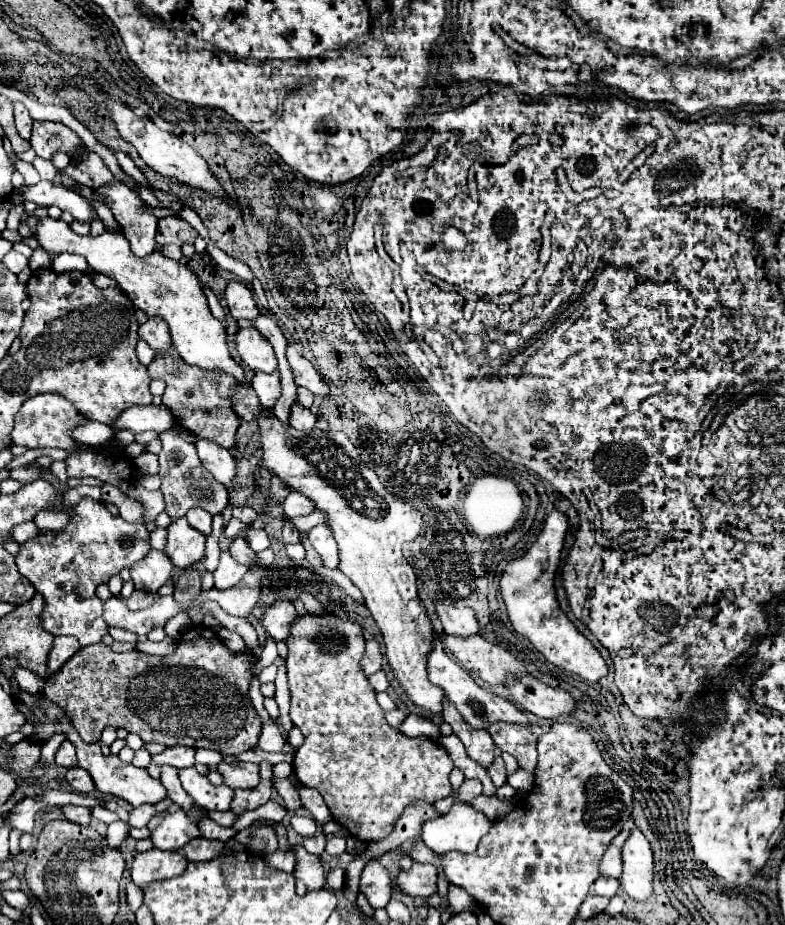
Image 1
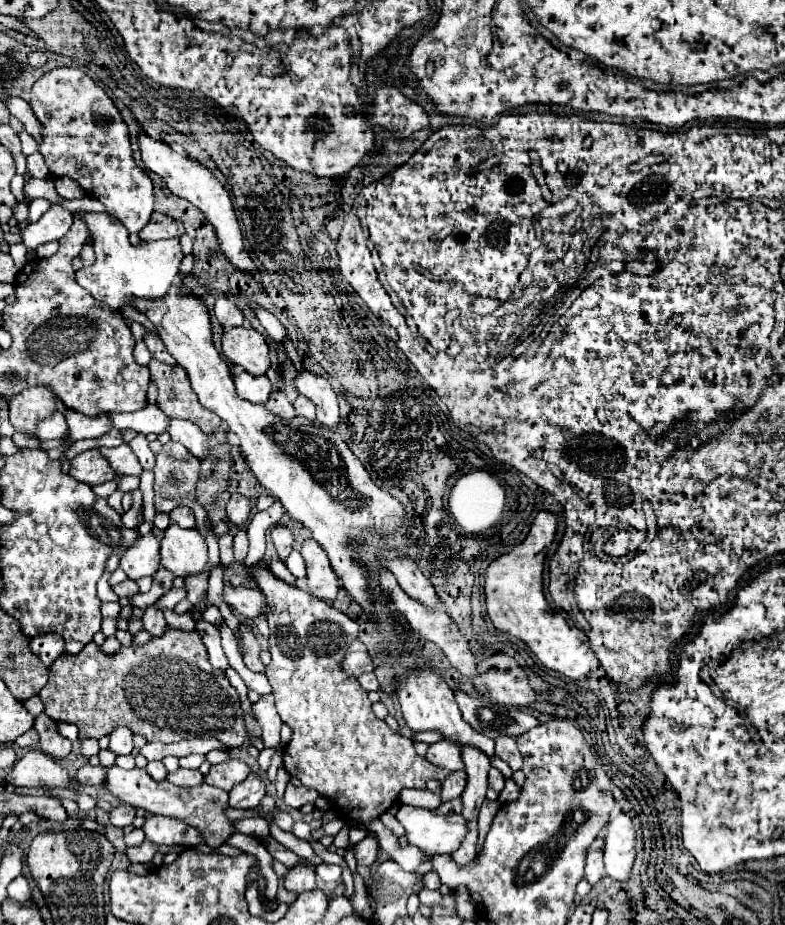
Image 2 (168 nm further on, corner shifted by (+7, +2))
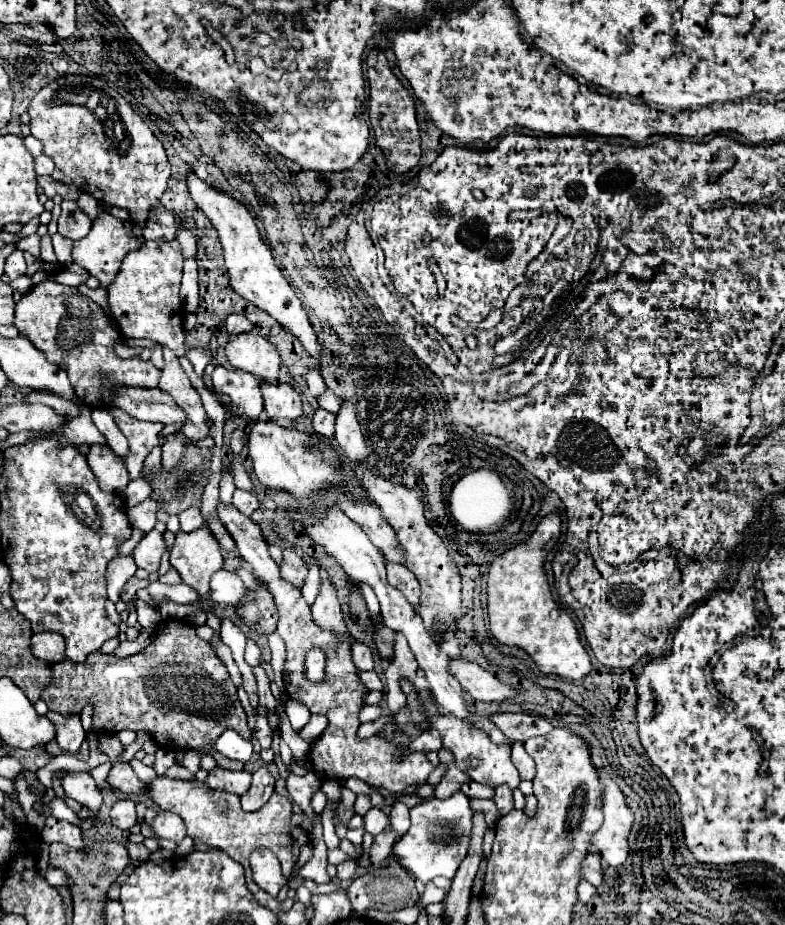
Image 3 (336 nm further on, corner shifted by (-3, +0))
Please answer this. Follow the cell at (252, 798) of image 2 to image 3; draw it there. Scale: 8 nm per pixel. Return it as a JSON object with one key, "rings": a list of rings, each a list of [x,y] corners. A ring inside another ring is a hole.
{"rings":[[[266,767],[252,773],[252,785],[250,789],[240,797],[244,811],[258,811],[274,793],[274,777]]]}

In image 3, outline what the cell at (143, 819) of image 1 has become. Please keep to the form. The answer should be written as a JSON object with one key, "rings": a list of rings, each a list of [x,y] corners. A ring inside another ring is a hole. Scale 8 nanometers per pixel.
{"rings":[[[120,799],[118,803],[114,803],[114,807],[110,811],[110,819],[112,819],[112,825],[116,825],[118,829],[130,829],[136,823],[134,801]]]}

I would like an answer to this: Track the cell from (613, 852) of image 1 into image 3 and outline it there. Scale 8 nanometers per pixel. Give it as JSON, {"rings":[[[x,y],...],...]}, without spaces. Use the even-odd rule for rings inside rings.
{"rings":[[[598,853],[584,857],[580,879],[592,883],[594,887],[598,887],[602,883],[602,865],[600,865],[600,855]]]}

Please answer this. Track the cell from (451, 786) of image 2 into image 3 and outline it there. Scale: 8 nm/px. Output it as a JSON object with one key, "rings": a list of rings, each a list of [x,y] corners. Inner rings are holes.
{"rings":[[[450,763],[448,769],[446,769],[446,773],[442,775],[440,783],[434,787],[434,797],[448,799],[448,795],[456,793],[462,787],[462,783],[468,783],[468,781],[470,781],[468,775],[464,775],[454,763]]]}

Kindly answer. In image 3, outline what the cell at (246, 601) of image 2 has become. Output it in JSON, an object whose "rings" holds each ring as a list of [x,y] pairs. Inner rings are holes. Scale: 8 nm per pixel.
{"rings":[[[220,569],[210,579],[208,597],[218,605],[236,605],[236,603],[240,603],[244,591],[246,591],[246,587],[236,573]]]}

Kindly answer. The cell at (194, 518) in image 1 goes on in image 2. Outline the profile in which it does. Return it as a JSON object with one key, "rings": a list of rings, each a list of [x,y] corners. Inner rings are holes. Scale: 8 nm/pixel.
{"rings":[[[174,509],[174,513],[170,513],[170,519],[172,523],[180,525],[180,527],[186,527],[186,529],[194,529],[196,527],[196,517],[192,513],[192,509]]]}

